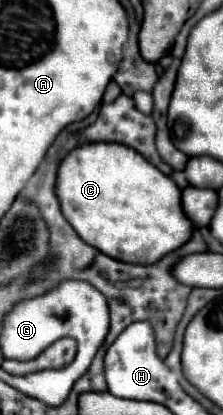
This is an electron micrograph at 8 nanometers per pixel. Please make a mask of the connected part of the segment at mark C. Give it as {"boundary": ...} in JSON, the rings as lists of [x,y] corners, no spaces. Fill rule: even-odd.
{"boundary":[[[83,143],[71,151],[57,167],[55,195],[59,199],[63,217],[85,243],[125,263],[155,263],[191,237],[193,223],[181,209],[181,189],[137,151],[131,151],[131,147],[123,147],[119,143]]]}

